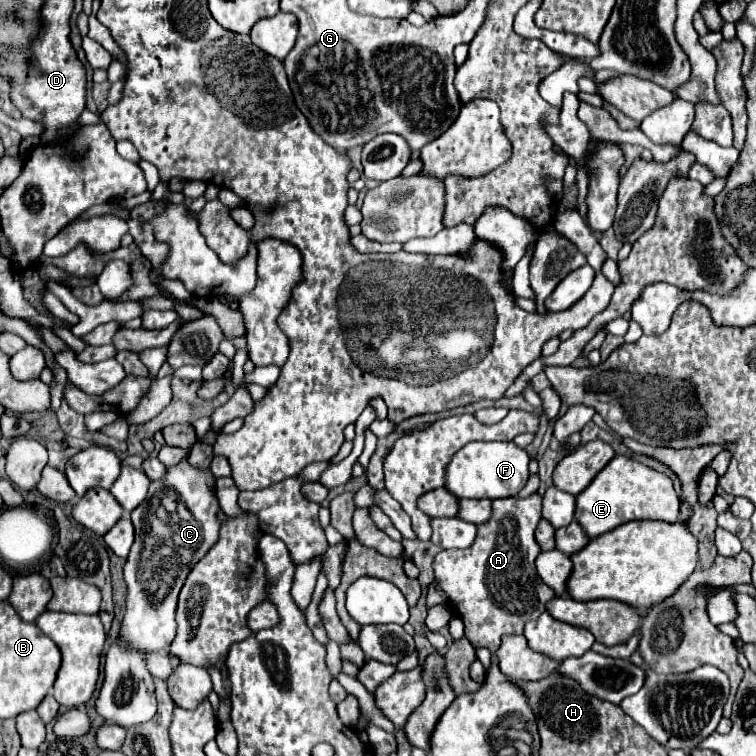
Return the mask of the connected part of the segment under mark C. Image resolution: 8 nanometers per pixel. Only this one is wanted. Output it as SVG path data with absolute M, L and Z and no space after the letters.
M187 460L167 468L165 478L151 482L147 498L131 512L131 520L135 526L135 542L131 546L129 558L123 568L127 582L127 608L119 632L119 646L143 654L155 650L167 650L171 646L177 632L175 612L177 612L179 592L193 566L209 552L209 548L219 538L221 524L215 518L217 510L219 510L219 502L215 496L215 476L191 468Z

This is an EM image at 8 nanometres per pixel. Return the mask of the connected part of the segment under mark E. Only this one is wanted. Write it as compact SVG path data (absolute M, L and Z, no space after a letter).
M615 456L611 464L607 464L607 468L603 468L603 472L599 472L599 476L595 476L595 480L591 480L591 484L575 498L575 520L589 538L595 538L631 520L677 522L679 516L679 496L671 478L627 456Z

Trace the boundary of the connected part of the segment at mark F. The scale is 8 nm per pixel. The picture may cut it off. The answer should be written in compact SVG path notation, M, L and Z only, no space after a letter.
M469 442L445 468L445 488L457 498L507 498L517 496L529 478L529 454L513 442Z

